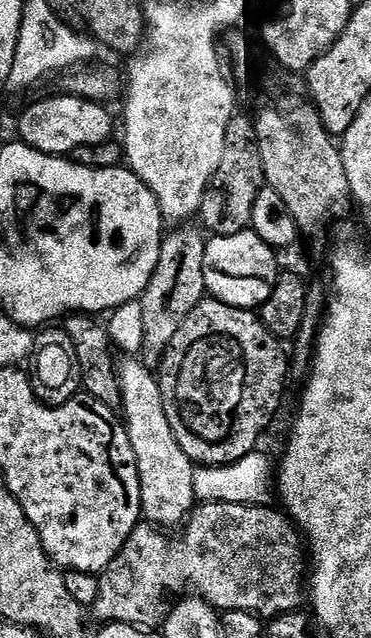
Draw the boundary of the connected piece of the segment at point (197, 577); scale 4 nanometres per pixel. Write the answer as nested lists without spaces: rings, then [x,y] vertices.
[[[204,502],[196,505],[196,510],[190,511],[189,517],[186,519],[185,525],[182,527],[183,538],[179,538],[175,543],[166,542],[160,532],[154,525],[139,524],[132,530],[129,539],[129,546],[139,553],[139,558],[145,565],[151,569],[151,574],[155,577],[155,582],[159,586],[163,586],[167,582],[166,574],[171,578],[176,578],[179,582],[184,582],[188,586],[192,595],[198,596],[204,602],[209,603],[216,611],[224,612],[229,610],[236,610],[254,616],[256,619],[267,618],[266,620],[274,620],[281,614],[289,614],[298,611],[298,606],[305,602],[305,546],[301,541],[300,531],[297,529],[294,522],[282,509],[276,508],[273,510],[270,505],[266,506],[246,506],[239,503],[223,503],[223,502]]]

